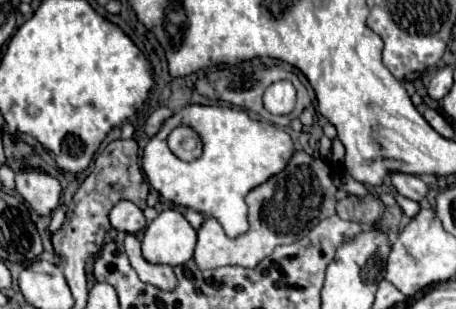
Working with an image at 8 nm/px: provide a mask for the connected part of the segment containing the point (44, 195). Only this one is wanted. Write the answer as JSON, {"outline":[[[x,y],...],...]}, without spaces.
{"outline":[[[20,171],[16,175],[16,191],[42,217],[50,215],[60,205],[60,183],[42,171]]]}

